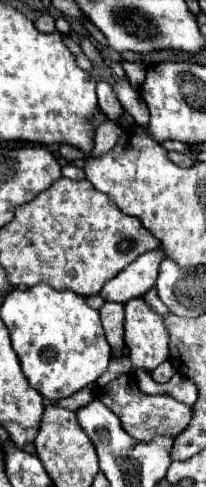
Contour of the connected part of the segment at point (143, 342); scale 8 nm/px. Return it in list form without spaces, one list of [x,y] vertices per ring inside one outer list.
[[[142,297],[128,301],[126,305],[126,317],[124,317],[124,341],[128,347],[128,359],[130,361],[114,361],[110,363],[106,375],[102,375],[102,381],[108,383],[120,373],[128,373],[134,369],[156,369],[160,363],[170,359],[170,333],[164,325],[164,317],[158,315]]]

